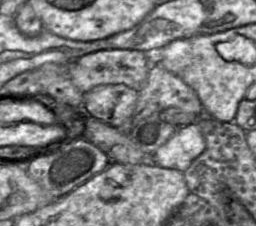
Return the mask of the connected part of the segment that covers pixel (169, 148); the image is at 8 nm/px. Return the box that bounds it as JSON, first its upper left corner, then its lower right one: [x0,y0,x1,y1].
[153,122,206,172]

